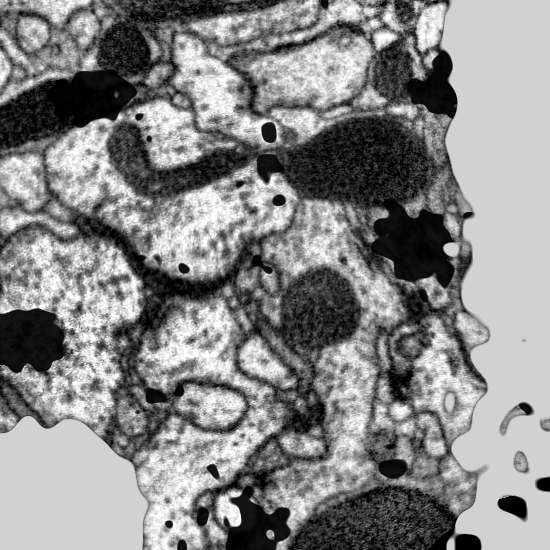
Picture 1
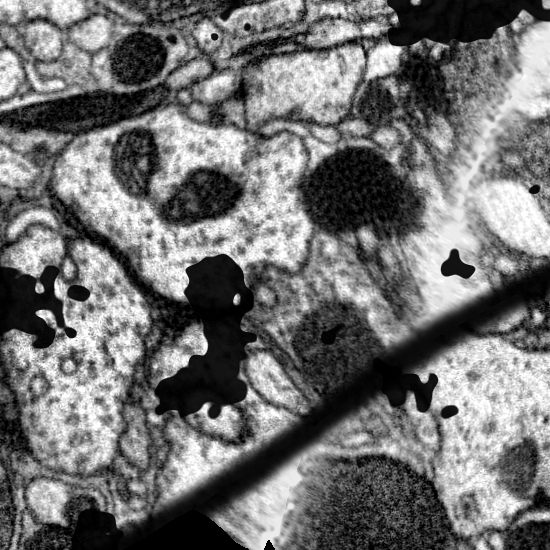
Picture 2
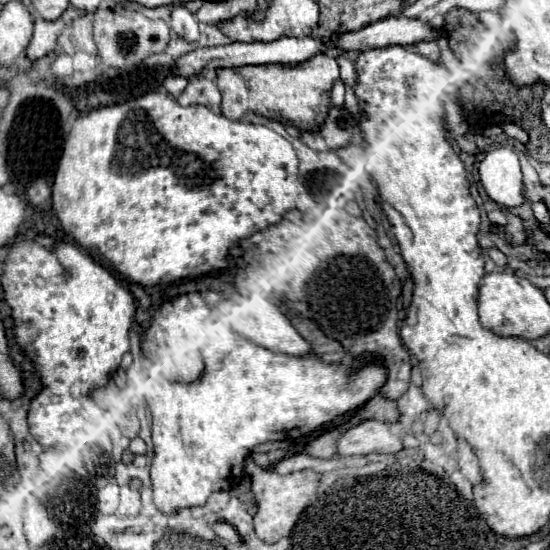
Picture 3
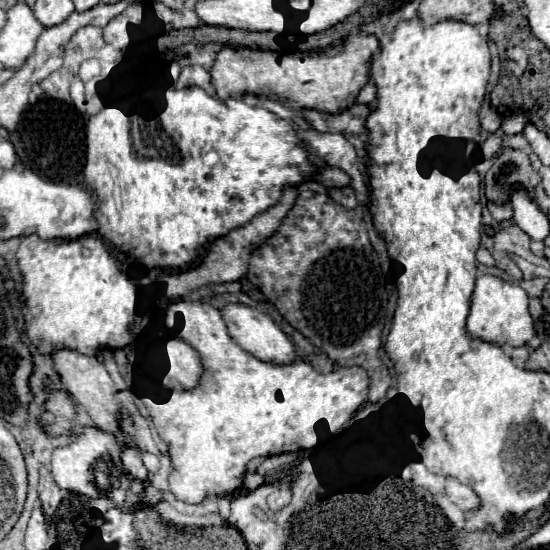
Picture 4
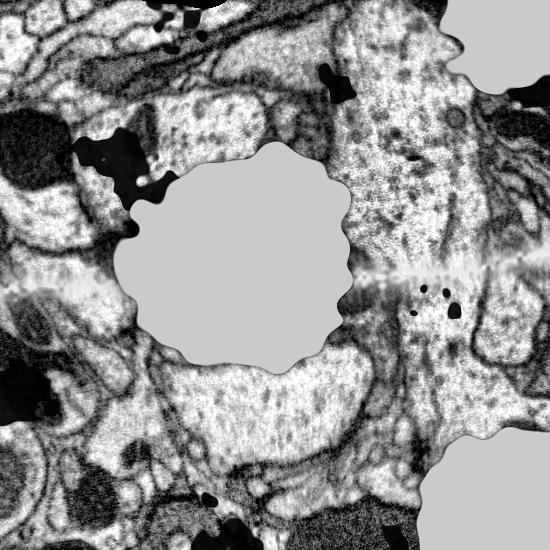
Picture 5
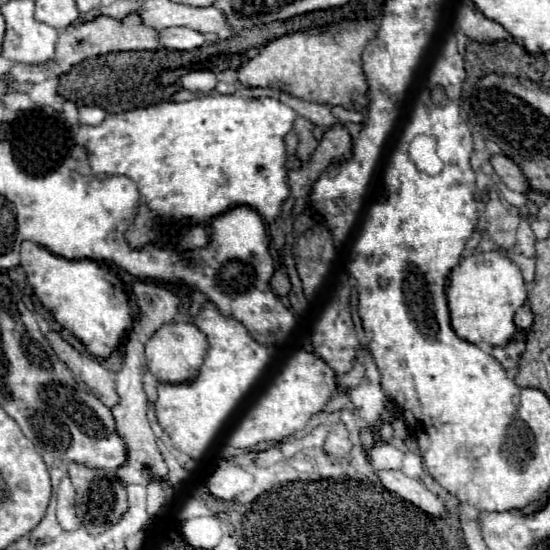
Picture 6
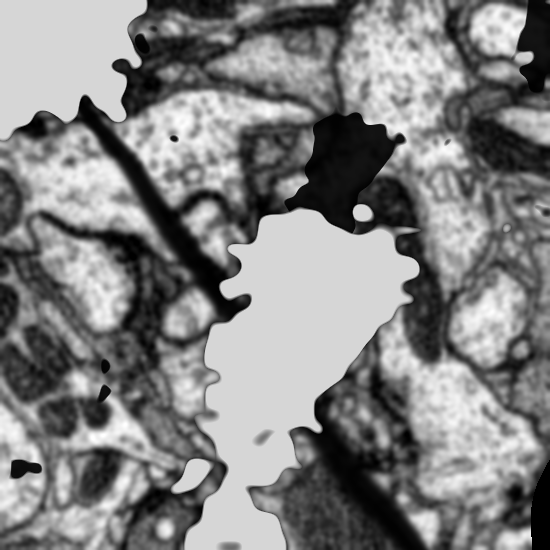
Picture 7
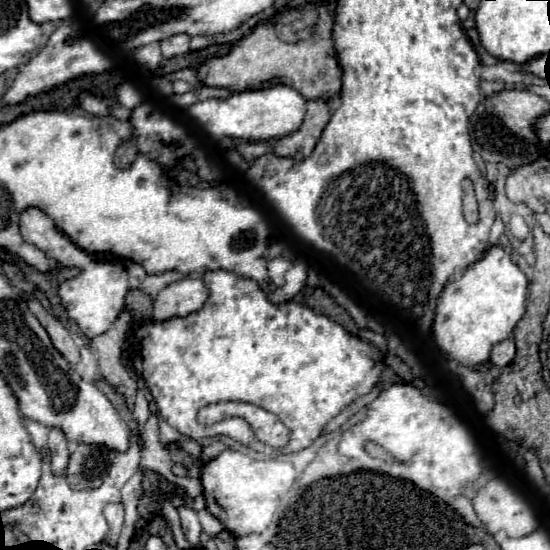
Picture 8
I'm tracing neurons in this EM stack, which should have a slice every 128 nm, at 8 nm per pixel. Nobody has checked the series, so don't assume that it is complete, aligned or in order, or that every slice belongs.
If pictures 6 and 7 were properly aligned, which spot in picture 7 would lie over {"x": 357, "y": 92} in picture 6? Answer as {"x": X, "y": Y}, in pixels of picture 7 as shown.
{"x": 329, "y": 101}

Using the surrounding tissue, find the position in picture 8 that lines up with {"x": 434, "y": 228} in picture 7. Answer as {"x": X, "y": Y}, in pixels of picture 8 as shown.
{"x": 423, "y": 228}

